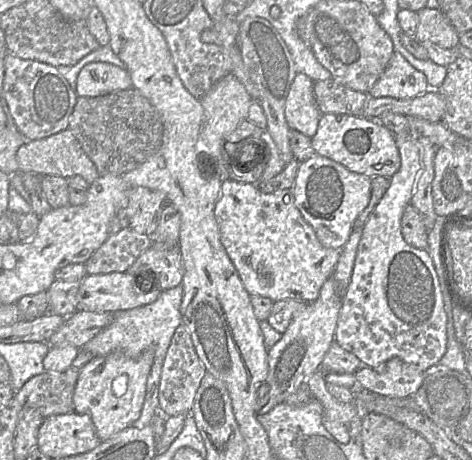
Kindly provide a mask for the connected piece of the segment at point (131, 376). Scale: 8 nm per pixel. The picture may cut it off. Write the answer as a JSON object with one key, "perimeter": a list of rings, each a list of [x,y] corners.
{"perimeter":[[[153,349],[146,350],[137,358],[114,352],[94,357],[81,369],[73,393],[73,411],[91,417],[100,442],[133,426],[139,418],[153,361]]]}

